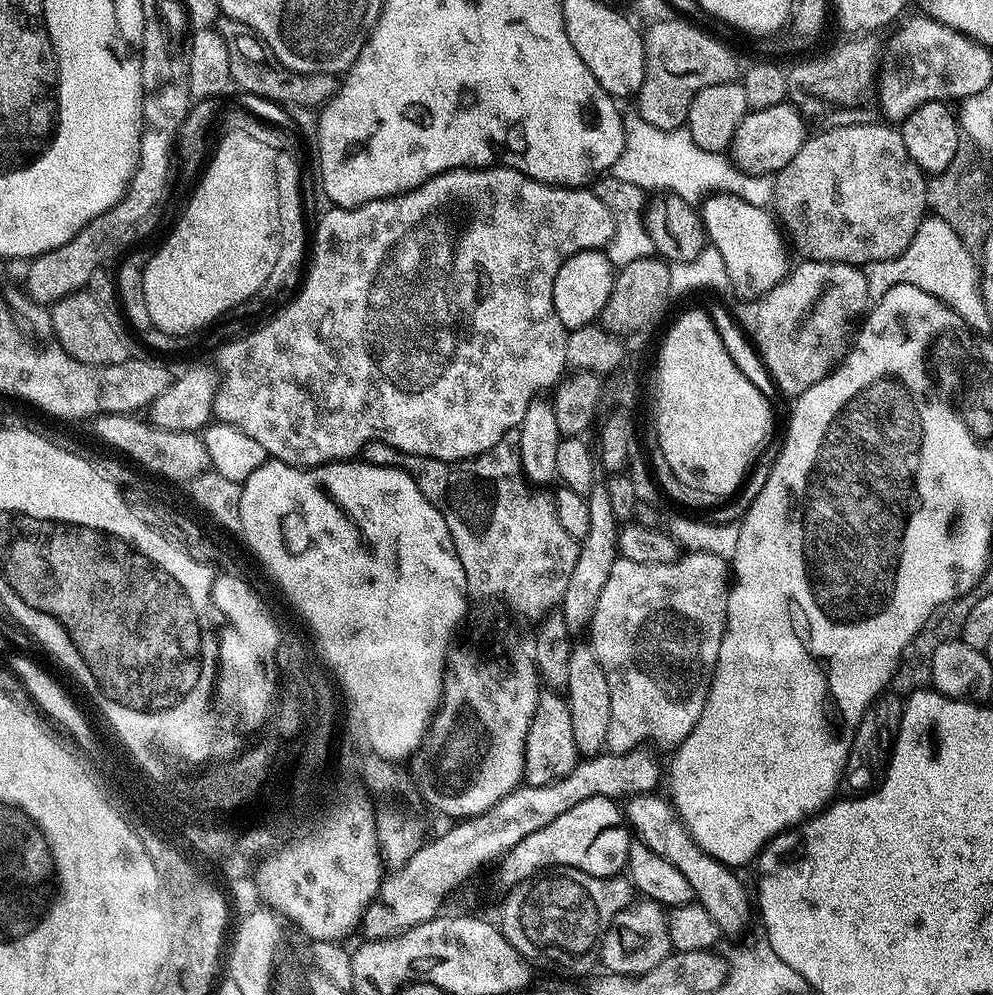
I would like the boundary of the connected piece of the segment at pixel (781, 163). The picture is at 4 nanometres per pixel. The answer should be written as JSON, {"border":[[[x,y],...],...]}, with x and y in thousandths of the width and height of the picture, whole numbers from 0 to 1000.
{"border":[[[791,103],[783,107],[771,107],[771,111],[754,112],[743,131],[739,131],[735,146],[737,165],[756,177],[777,177],[790,170],[792,163],[804,155],[812,140],[810,123],[796,105]]]}

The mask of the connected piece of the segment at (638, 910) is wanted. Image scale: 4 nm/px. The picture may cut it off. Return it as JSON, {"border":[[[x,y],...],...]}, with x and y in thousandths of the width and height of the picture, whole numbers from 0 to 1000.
{"border":[[[652,903],[637,908],[618,922],[612,929],[608,940],[602,946],[604,955],[604,973],[610,977],[621,977],[631,981],[641,981],[651,975],[657,975],[667,967],[667,963],[676,961],[679,954],[673,939],[671,917],[660,905]]]}

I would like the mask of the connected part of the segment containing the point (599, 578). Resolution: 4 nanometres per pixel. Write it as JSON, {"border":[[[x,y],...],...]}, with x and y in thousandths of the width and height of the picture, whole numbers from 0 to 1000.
{"border":[[[602,484],[596,489],[596,495],[590,501],[593,513],[593,535],[586,542],[582,565],[578,565],[578,574],[574,577],[574,586],[570,589],[570,597],[566,597],[566,605],[562,614],[570,621],[573,636],[580,637],[593,630],[598,621],[598,613],[602,613],[602,600],[606,597],[606,589],[610,589],[610,581],[614,581],[614,573],[622,562],[622,524],[614,513],[611,485]]]}

